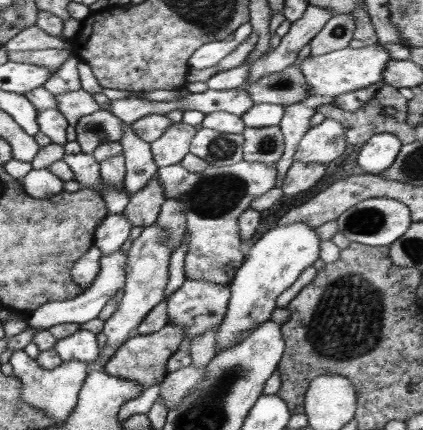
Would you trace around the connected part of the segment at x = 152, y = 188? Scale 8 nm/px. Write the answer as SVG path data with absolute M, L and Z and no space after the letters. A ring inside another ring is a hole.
M154 175L138 193L129 196L123 214L132 227L146 228L155 224L165 200L158 176Z

